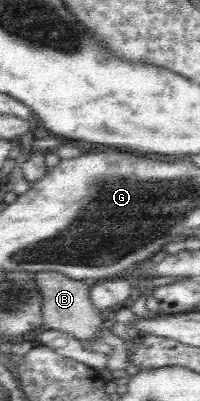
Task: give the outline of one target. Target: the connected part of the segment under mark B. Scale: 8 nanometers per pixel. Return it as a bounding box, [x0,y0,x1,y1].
[35,271,105,342]

